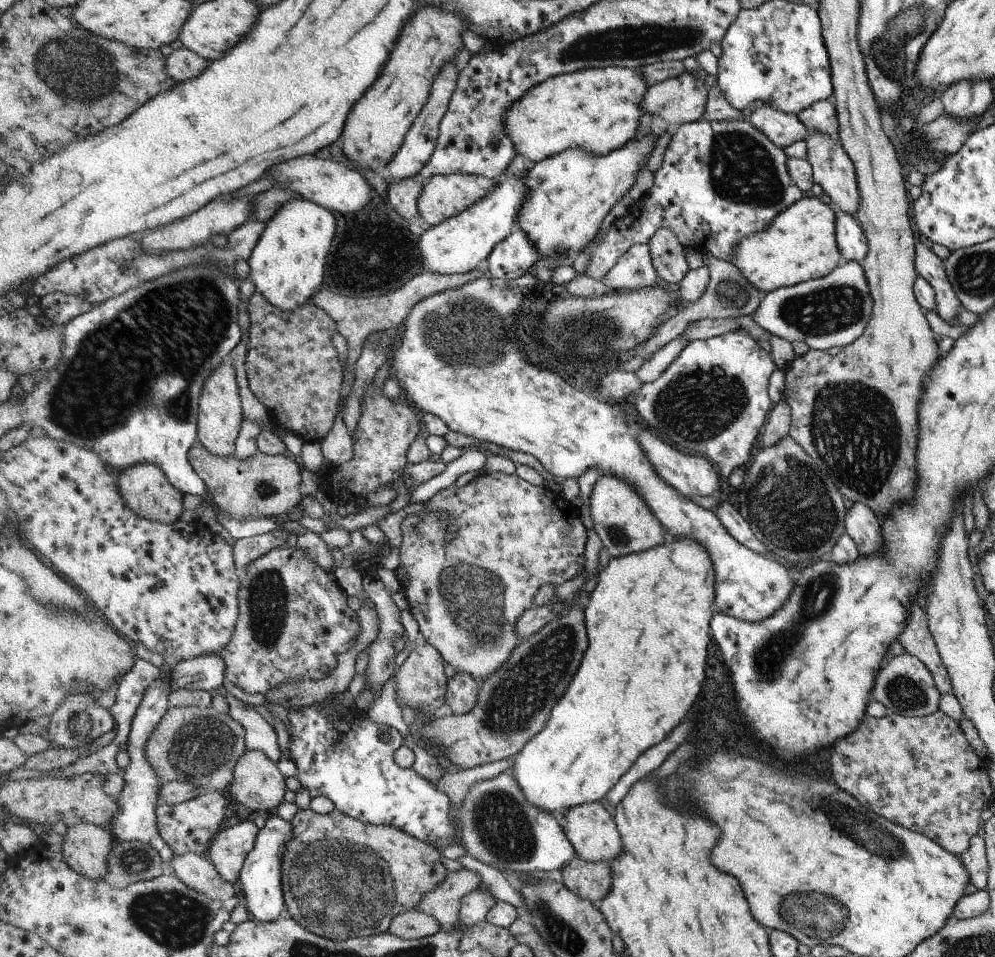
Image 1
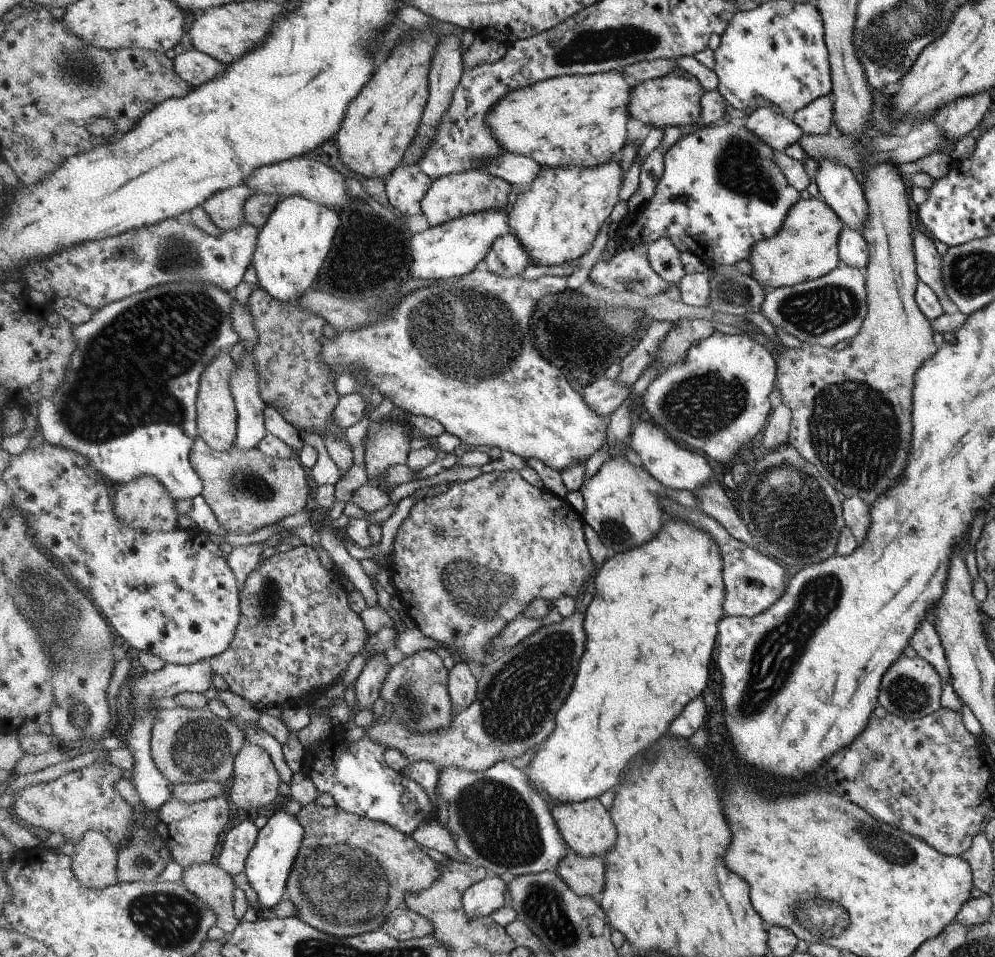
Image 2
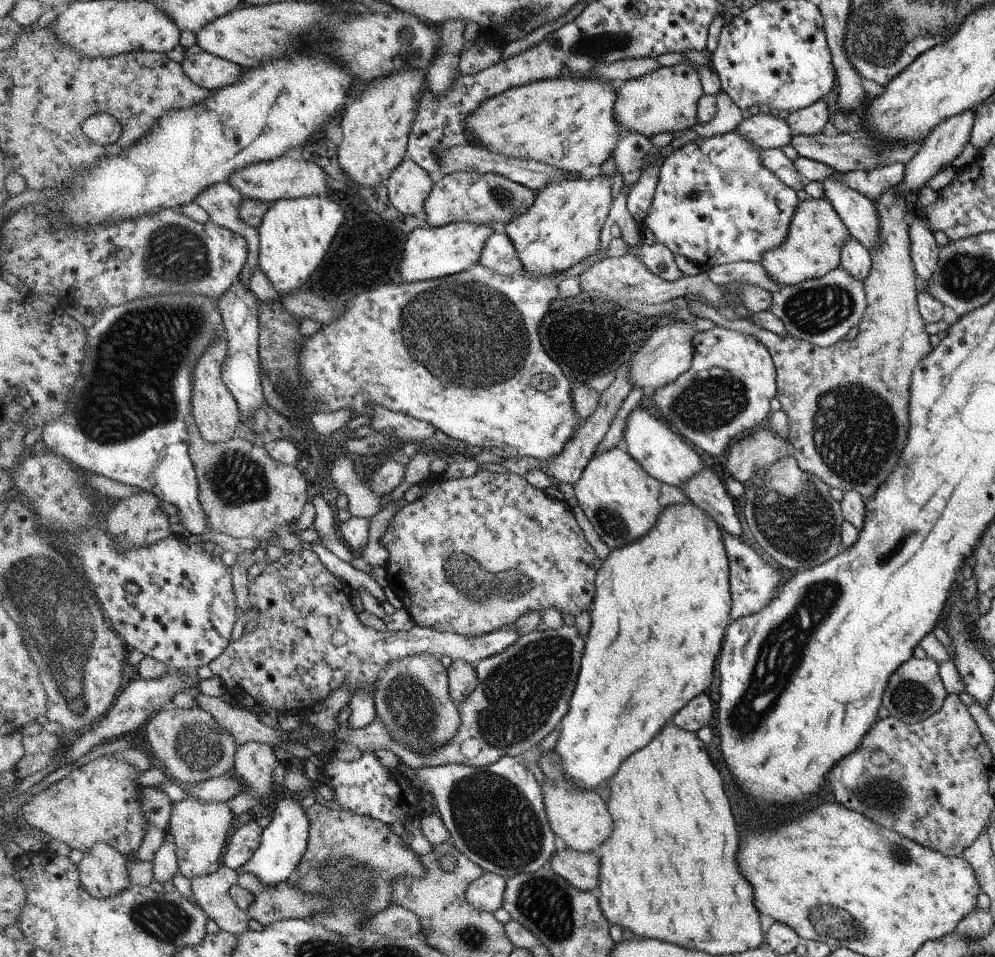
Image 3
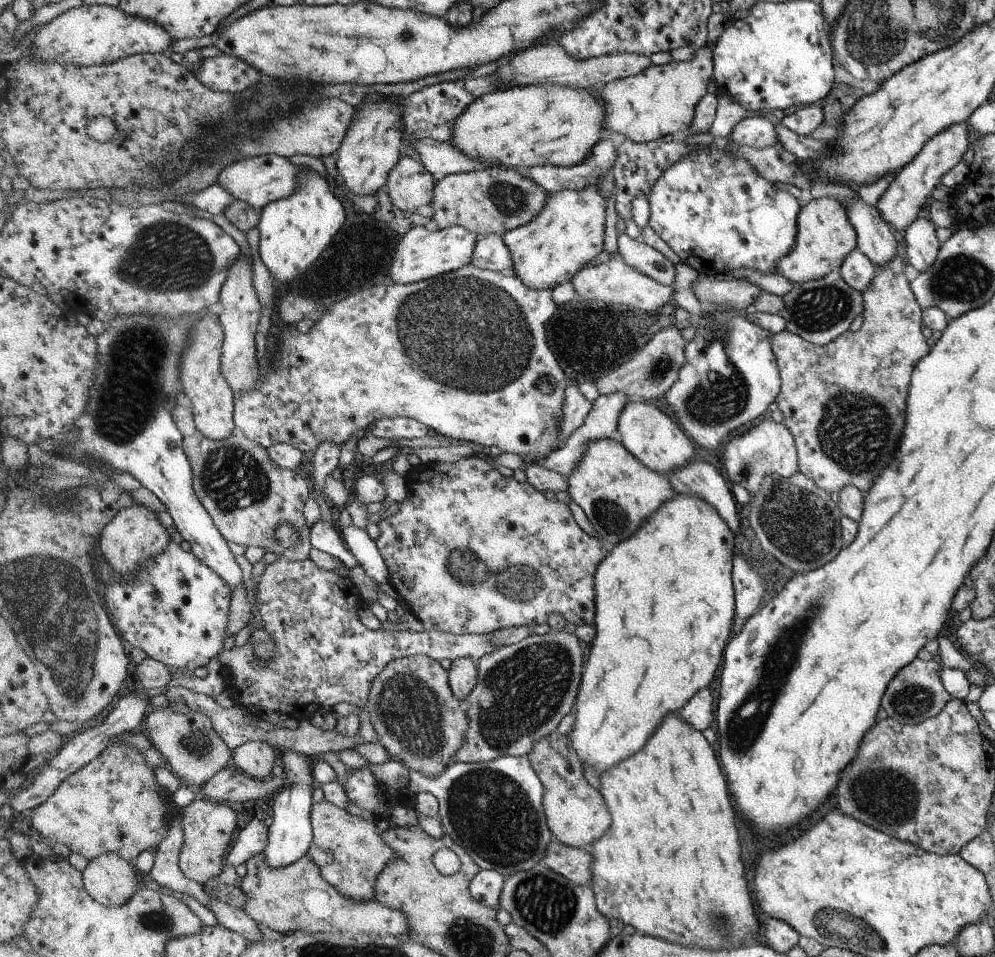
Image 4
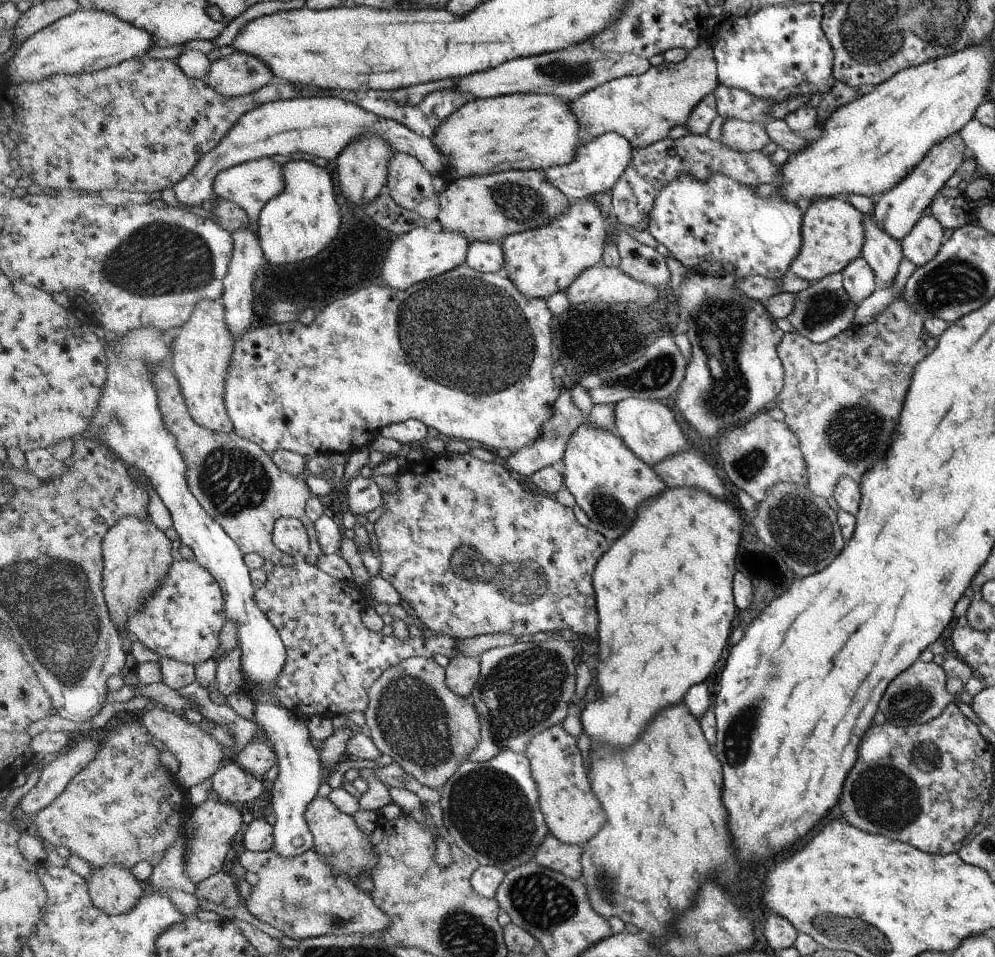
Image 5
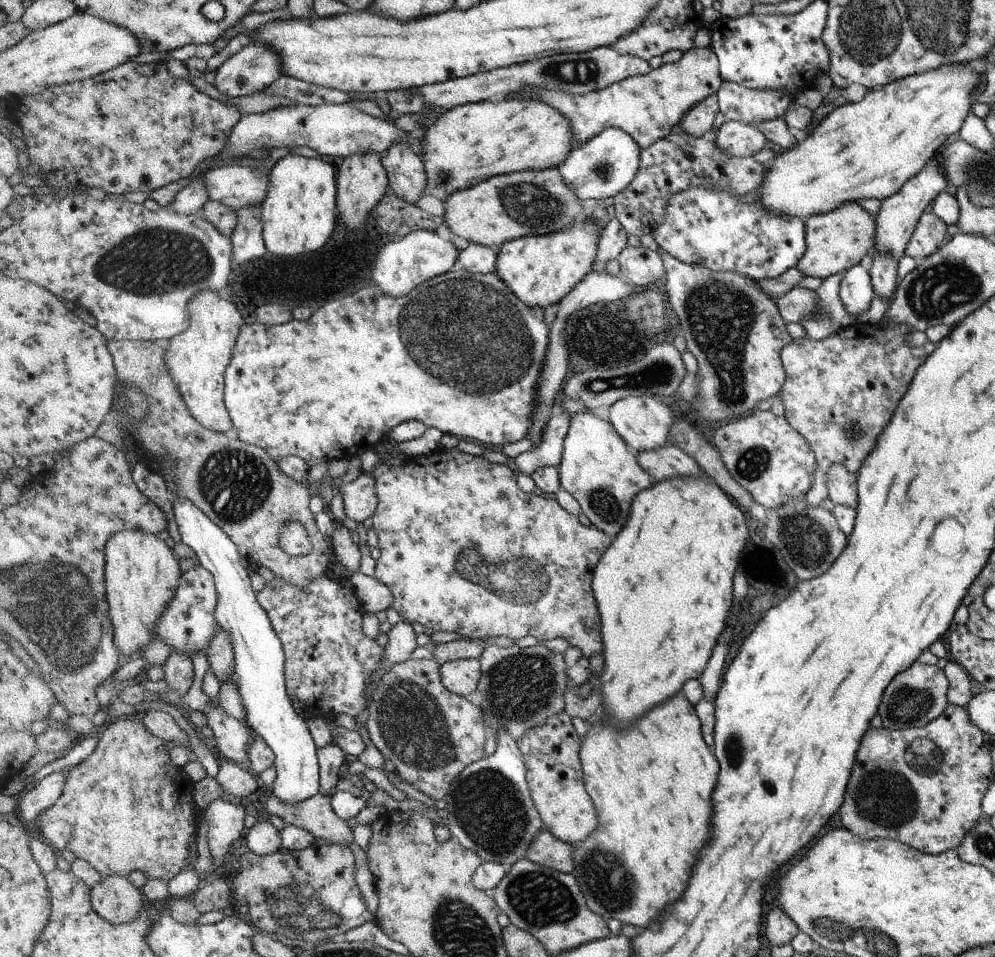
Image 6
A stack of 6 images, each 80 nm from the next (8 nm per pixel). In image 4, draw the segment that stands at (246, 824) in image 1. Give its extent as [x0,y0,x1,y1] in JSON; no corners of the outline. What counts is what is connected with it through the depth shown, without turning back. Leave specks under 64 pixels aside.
[227,818,269,868]

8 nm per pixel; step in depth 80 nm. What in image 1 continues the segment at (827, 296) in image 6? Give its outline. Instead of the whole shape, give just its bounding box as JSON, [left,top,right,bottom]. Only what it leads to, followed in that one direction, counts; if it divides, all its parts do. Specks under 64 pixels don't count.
[752,260,873,351]

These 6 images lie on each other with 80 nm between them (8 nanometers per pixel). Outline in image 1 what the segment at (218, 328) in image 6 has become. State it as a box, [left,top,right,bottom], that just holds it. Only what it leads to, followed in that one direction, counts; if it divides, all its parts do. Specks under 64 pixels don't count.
[199,360,243,456]

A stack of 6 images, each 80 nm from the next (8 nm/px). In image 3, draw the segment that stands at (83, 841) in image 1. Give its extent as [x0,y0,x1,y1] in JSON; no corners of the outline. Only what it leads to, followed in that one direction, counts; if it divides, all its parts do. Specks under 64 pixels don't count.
[80,842,132,898]

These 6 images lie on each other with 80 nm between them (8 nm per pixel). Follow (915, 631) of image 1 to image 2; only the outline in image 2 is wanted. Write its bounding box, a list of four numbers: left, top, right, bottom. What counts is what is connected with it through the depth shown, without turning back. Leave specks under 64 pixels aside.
[910,622,951,684]

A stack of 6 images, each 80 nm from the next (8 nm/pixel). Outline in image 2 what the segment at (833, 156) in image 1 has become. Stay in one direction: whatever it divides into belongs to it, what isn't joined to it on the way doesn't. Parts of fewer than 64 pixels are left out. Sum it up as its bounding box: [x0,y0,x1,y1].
[815,161,869,234]

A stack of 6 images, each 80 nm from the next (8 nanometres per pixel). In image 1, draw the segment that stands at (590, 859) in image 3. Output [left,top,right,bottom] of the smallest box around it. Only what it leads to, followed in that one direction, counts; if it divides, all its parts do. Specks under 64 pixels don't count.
[561,854,612,904]

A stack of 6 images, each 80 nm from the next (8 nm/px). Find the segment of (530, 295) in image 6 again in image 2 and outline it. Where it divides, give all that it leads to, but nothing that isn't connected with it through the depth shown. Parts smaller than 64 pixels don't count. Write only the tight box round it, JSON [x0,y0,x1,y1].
[508,156,624,266]

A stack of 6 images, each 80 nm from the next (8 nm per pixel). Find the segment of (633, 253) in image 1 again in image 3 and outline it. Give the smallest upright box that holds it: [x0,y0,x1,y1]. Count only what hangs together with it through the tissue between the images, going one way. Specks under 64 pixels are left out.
[580,254,728,308]

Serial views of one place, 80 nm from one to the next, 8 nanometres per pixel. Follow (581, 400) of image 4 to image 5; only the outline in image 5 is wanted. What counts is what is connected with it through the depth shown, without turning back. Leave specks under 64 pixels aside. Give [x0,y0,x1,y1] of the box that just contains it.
[502,388,585,479]

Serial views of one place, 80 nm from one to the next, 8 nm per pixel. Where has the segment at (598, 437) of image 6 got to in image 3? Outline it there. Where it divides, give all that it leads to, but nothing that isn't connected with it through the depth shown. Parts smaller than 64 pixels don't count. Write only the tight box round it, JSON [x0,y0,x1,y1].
[573,445,691,551]

